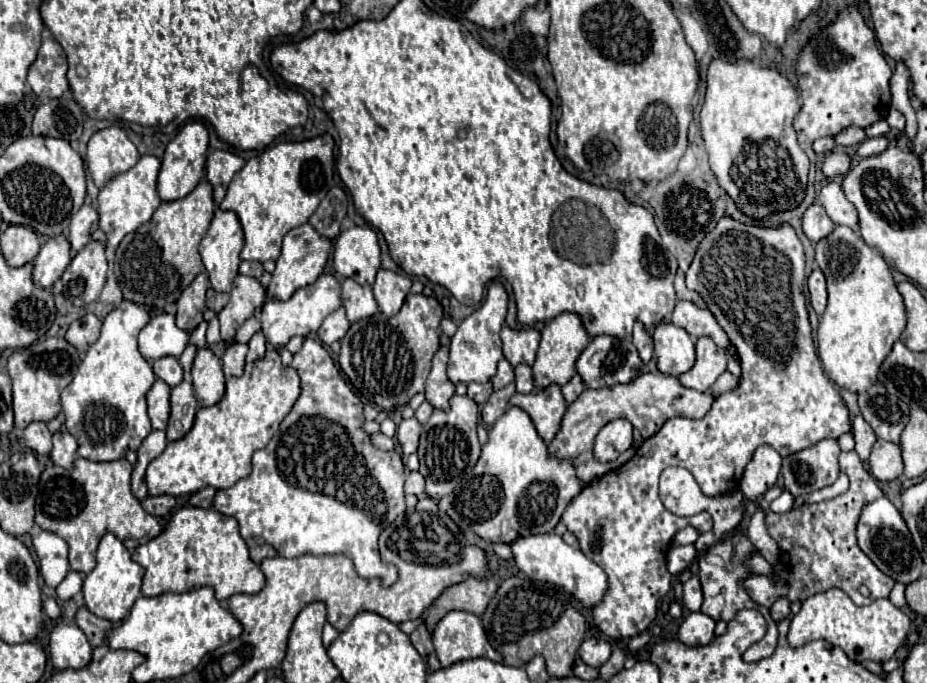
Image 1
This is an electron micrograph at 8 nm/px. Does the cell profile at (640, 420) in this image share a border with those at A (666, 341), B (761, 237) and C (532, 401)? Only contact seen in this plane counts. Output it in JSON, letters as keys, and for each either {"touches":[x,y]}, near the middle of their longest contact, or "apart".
{"A":{"touches":[667,374]},"B":{"touches":[681,415]},"C":{"touches":[559,425]}}

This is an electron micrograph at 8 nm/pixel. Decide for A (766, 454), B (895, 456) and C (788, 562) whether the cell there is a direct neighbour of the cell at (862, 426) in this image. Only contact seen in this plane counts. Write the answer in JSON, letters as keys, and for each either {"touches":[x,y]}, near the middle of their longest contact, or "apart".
{"A":"apart","B":{"touches":[870,450]},"C":{"touches":[859,457]}}

